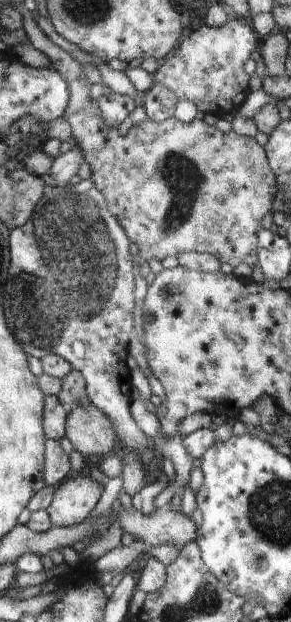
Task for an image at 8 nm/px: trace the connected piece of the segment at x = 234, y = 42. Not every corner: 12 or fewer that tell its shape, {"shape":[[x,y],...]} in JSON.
{"shape":[[230,16],[204,23],[160,62],[155,81],[222,118],[246,101],[256,47]]}

